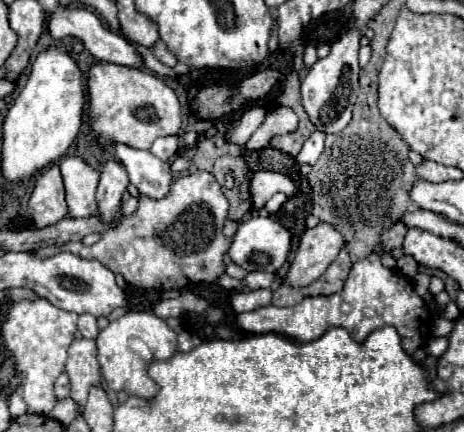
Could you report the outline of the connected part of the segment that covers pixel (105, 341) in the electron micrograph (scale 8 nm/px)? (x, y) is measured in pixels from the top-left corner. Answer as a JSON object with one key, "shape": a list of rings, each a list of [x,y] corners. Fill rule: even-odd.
{"shape":[[[127,312],[125,316],[109,322],[97,336],[97,360],[103,372],[107,386],[115,392],[127,392],[127,396],[137,396],[143,400],[151,400],[159,394],[159,384],[149,378],[147,370],[151,362],[163,362],[177,354],[177,334],[167,326],[167,322],[151,312]],[[131,338],[139,338],[147,344],[153,354],[153,360],[143,360],[129,346]]]}

